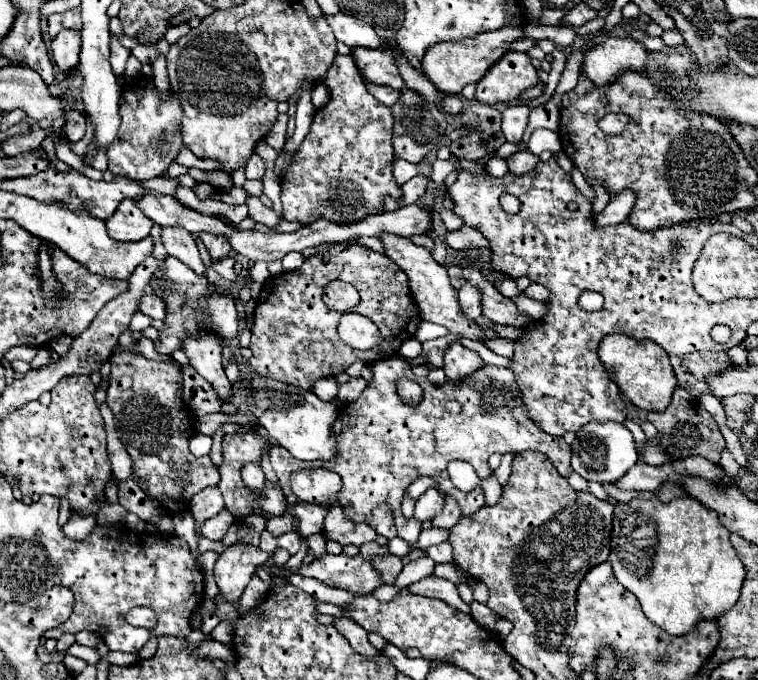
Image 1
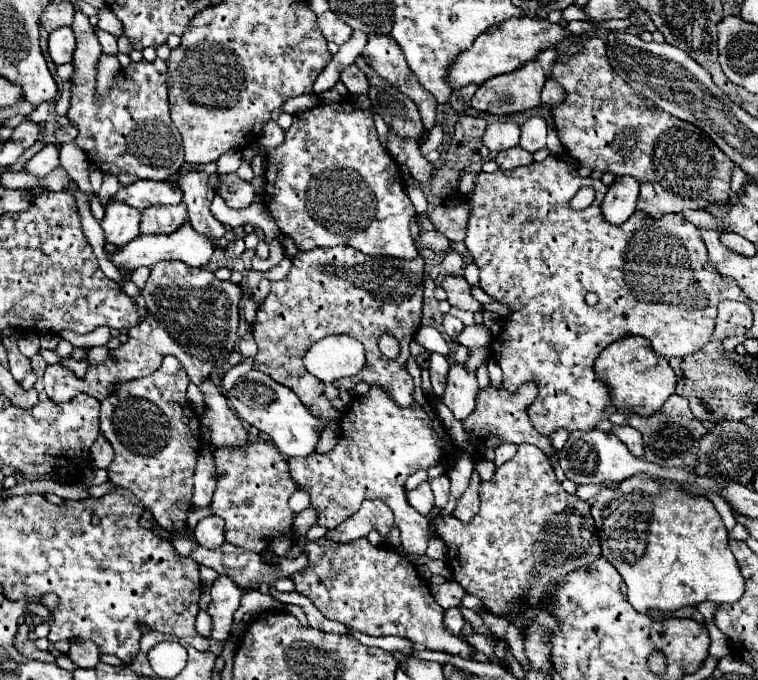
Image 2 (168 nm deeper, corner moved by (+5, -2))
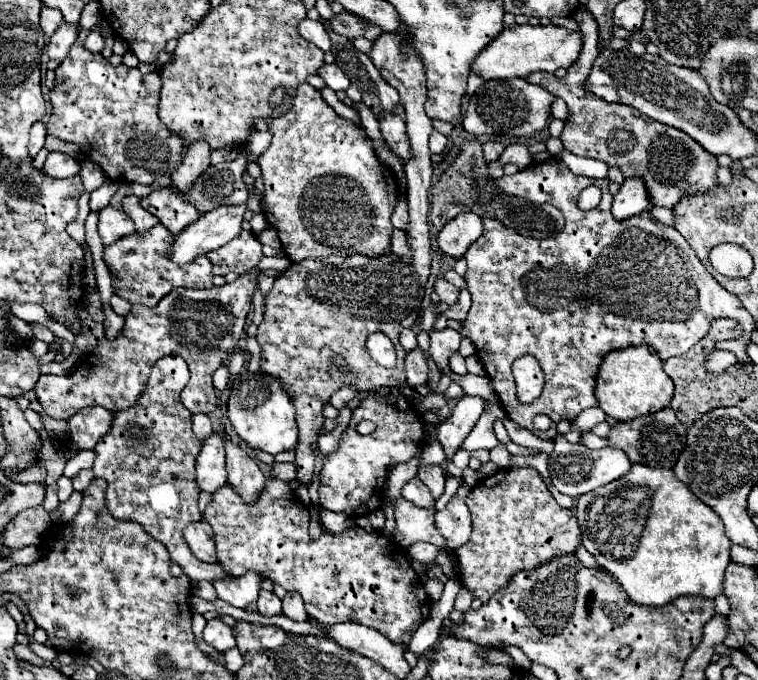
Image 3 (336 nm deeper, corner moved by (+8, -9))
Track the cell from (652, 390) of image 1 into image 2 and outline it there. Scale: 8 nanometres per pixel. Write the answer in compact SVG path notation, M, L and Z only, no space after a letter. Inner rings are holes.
M628 336L606 346L596 358L594 372L610 388L610 400L614 408L650 416L662 408L662 404L674 394L676 376L668 360L650 348L650 342L642 336Z

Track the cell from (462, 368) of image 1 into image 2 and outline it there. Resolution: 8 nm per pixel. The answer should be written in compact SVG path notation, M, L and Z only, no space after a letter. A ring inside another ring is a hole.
M452 364L442 402L452 410L456 420L466 420L474 412L478 396L478 380L474 372L466 372L464 364Z

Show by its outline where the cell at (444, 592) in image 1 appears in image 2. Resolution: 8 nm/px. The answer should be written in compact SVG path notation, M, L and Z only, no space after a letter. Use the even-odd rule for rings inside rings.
M444 582L444 584L440 584L438 588L436 588L436 586L432 588L434 600L436 600L444 610L454 608L454 606L460 606L464 594L466 594L464 588L462 588L460 584L456 584L456 582Z

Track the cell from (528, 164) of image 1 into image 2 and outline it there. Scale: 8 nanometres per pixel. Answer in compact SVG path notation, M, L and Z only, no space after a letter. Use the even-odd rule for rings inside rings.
M514 146L510 150L504 150L504 152L498 152L496 154L496 162L498 162L498 168L500 170L512 170L512 168L518 168L518 166L526 166L532 162L532 154L520 146Z

